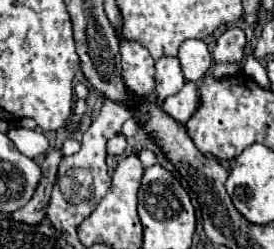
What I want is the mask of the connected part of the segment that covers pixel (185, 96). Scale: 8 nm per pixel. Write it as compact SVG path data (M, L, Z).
M186 81L186 85L182 87L182 91L174 97L168 97L164 103L162 103L162 109L172 115L178 123L186 123L194 111L198 109L198 89L194 83Z

